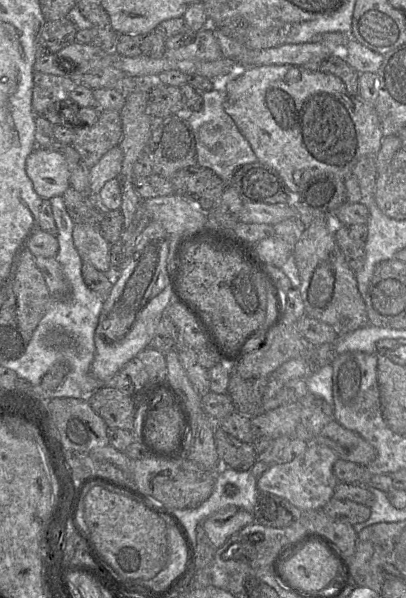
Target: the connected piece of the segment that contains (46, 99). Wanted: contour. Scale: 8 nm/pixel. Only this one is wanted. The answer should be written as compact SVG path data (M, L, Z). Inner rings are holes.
M34 72L31 105L35 116L42 116L52 105L69 100L76 86L67 77Z

